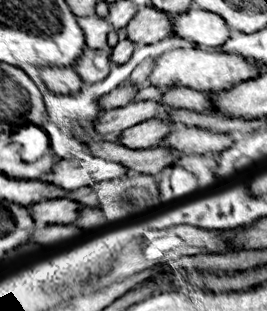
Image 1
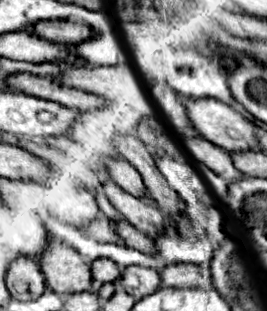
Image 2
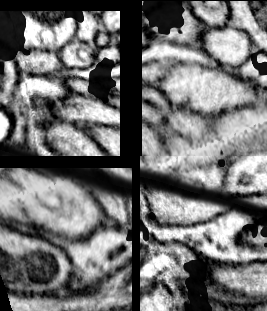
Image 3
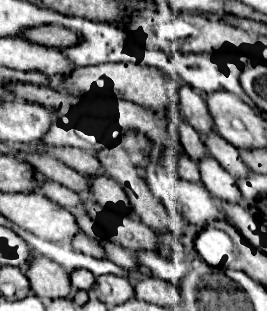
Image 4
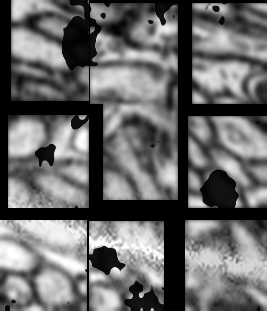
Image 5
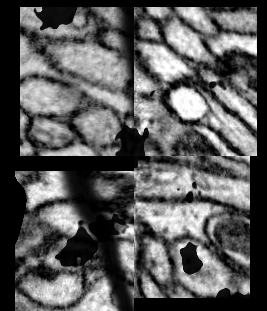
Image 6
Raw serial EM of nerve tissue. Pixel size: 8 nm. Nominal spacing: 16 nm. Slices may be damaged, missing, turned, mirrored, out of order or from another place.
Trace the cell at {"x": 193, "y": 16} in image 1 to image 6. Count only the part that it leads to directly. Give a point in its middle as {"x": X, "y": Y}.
{"x": 39, "y": 99}

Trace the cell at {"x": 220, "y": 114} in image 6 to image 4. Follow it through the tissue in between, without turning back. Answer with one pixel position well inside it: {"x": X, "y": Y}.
{"x": 259, "y": 266}

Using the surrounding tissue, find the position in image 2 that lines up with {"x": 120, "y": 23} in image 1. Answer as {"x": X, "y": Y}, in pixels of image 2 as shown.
{"x": 88, "y": 297}

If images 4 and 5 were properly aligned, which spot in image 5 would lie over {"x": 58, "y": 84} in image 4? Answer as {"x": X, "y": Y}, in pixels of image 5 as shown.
{"x": 59, "y": 79}

